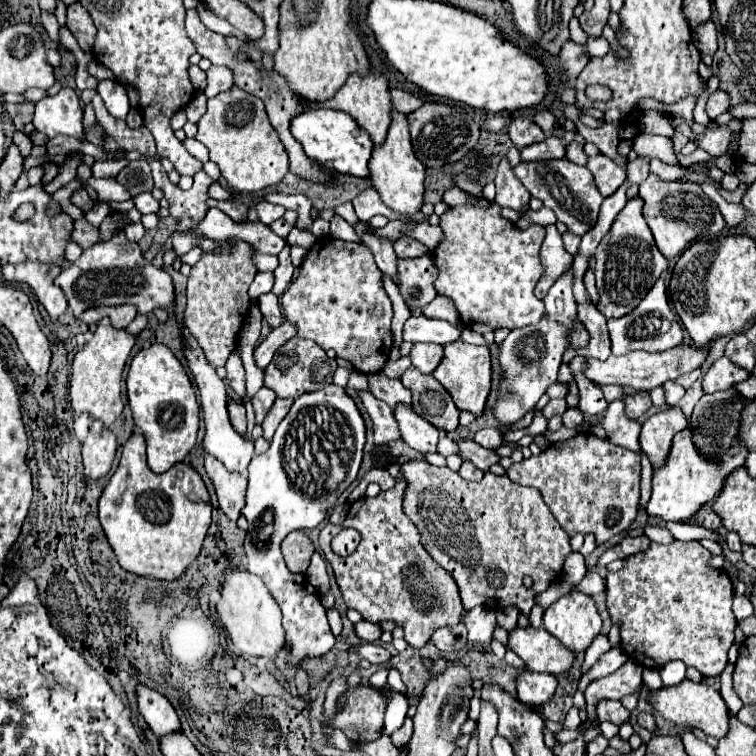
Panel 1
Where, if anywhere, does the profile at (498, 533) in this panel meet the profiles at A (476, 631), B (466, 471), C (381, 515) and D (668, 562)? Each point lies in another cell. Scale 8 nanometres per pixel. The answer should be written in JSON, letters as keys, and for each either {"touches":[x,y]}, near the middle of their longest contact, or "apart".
{"A":{"touches":[480,605]},"B":{"touches":[470,480]},"C":{"touches":[426,549]},"D":"apart"}

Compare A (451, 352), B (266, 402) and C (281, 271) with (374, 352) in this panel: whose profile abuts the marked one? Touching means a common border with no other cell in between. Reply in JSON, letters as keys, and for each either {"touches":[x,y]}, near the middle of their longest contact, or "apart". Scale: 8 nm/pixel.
{"A":"apart","B":"apart","C":{"touches":[287,287]}}

